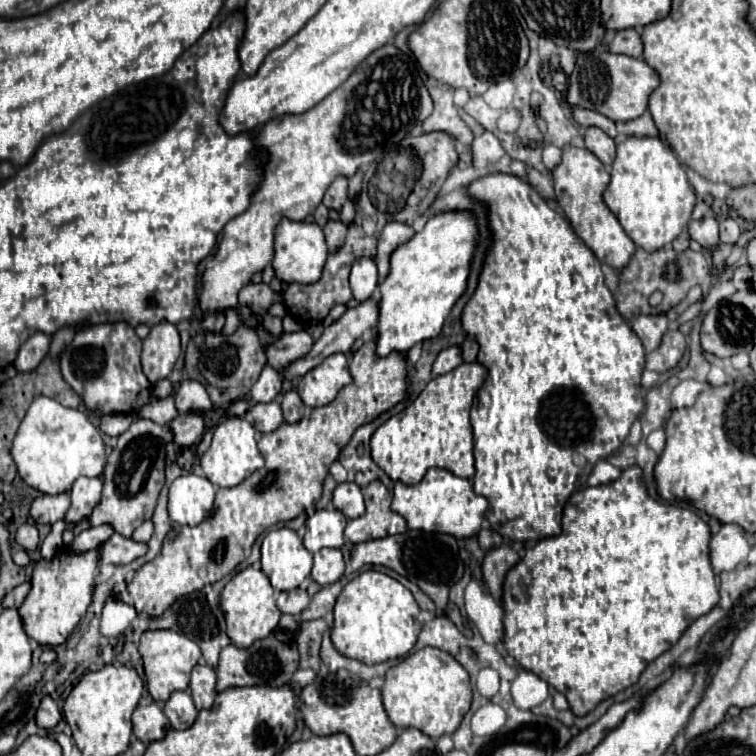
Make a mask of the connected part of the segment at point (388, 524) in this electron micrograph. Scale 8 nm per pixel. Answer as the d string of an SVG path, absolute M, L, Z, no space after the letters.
M379 480L363 488L363 496L367 512L355 520L349 520L345 528L345 536L353 544L391 534L401 534L407 530L405 518L401 518L397 512L391 510L391 494Z

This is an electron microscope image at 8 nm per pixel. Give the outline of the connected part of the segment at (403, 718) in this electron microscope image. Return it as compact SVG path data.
M421 648L385 672L385 684L381 696L383 696L383 706L387 710L387 716L397 728L413 726L423 734L431 736L433 740L437 740L443 734L453 734L453 730L457 730L457 726L461 724L461 718L467 714L471 706L471 682L467 670L451 654L437 648Z

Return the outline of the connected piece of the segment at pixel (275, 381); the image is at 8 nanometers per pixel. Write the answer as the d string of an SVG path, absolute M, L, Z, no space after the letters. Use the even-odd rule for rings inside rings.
M265 366L259 380L251 388L247 402L251 406L259 404L259 402L271 402L271 400L275 400L275 396L279 392L281 392L281 374L277 370L273 370L271 366Z

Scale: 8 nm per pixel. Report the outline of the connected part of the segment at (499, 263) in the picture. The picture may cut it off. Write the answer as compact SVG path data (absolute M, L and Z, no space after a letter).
M489 174L473 180L467 186L469 196L481 198L489 206L489 224L493 230L493 246L491 252L487 254L479 286L473 294L473 298L467 302L461 322L467 334L475 334L481 350L477 356L477 362L483 364L489 370L489 376L479 390L473 410L471 410L471 426L473 426L473 442L475 442L475 476L471 478L473 490L489 500L489 510L485 518L491 524L491 530L499 532L503 538L517 540L517 542L531 542L531 540L541 540L549 536L561 534L561 512L567 502L567 498L581 488L593 466L611 456L627 438L631 424L639 418L639 414L645 408L645 392L641 388L641 372L645 368L645 348L637 334L629 328L627 320L617 312L615 298L611 290L605 286L605 278L601 272L601 264L595 258L595 254L583 244L583 240L573 232L571 224L557 214L549 204L543 200L543 196L527 182L513 174Z

